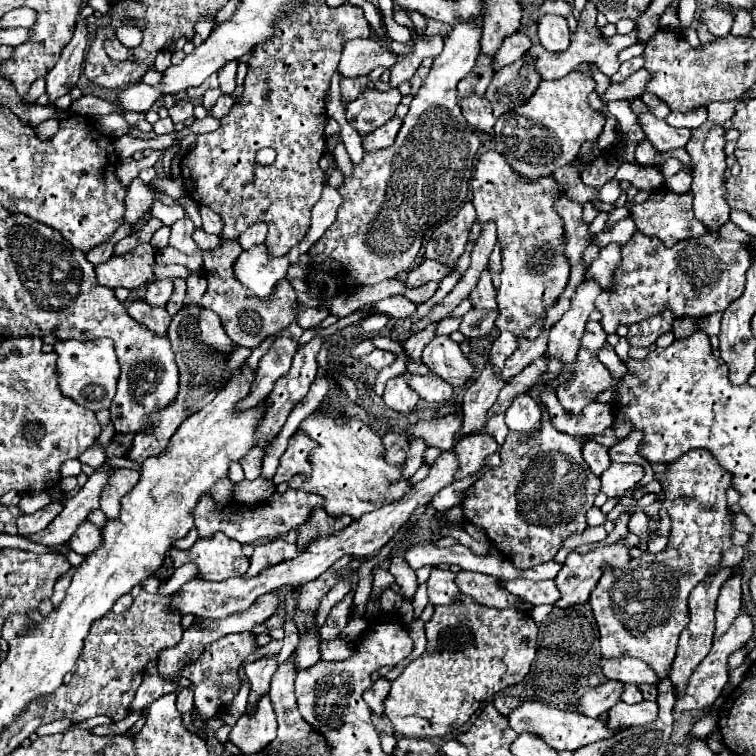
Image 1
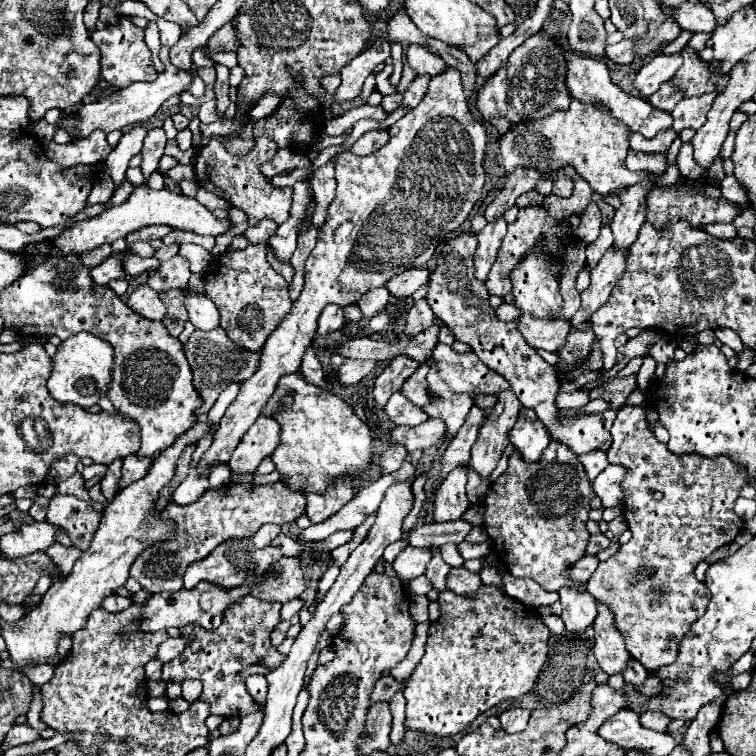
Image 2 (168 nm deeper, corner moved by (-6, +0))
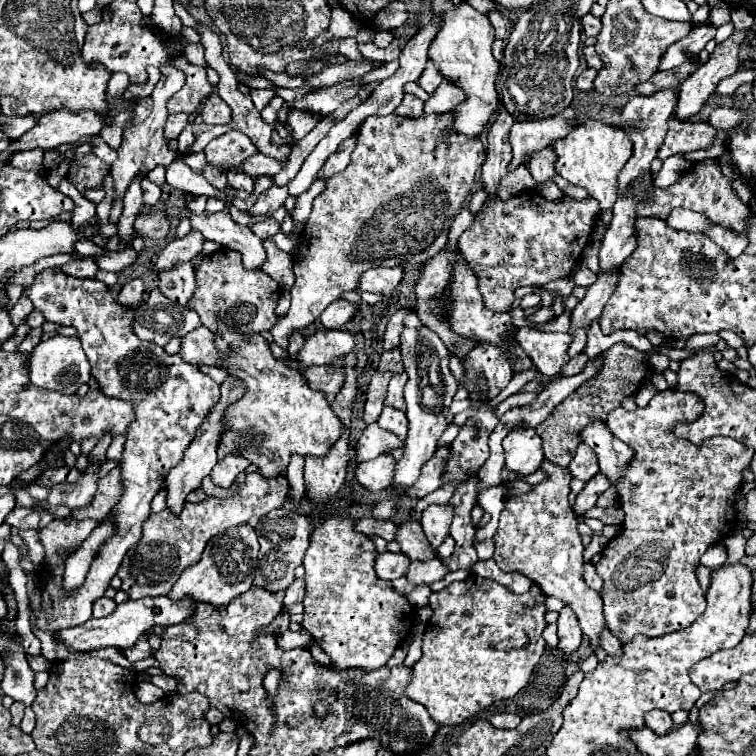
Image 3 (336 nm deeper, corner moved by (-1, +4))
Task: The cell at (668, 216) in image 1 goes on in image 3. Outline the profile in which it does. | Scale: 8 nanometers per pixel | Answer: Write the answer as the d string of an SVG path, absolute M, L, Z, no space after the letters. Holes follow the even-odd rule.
M702 160L702 162L696 162L672 186L668 186L668 188L654 188L652 190L652 196L646 198L646 202L642 202L638 206L638 216L666 218L674 208L688 208L688 210L694 210L694 212L702 212L714 224L720 224L720 226L724 226L724 228L728 228L728 230L732 230L736 234L748 234L746 222L748 222L752 210L732 190L732 180L726 178L720 172L718 160Z

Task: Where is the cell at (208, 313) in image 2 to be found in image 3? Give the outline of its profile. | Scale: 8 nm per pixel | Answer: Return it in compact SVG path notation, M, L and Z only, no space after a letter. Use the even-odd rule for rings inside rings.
M190 262L176 264L174 270L162 270L158 274L158 280L160 280L158 282L160 292L166 298L170 298L170 300L174 300L174 302L178 302L182 306L188 304L188 300L194 294L194 288L196 288L194 268L192 268Z

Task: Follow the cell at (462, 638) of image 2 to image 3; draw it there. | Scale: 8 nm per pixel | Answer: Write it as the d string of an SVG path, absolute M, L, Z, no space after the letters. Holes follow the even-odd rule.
M470 574L462 582L452 582L440 592L432 592L430 606L434 610L422 644L422 658L412 668L412 682L406 688L406 696L426 706L432 720L442 726L456 726L472 718L480 710L498 700L514 698L530 680L540 656L544 654L542 630L546 628L546 596L534 584L530 592L514 594L510 588Z

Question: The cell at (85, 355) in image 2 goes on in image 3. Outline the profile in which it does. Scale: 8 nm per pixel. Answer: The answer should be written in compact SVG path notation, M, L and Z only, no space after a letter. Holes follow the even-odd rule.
M54 334L46 340L42 340L26 358L28 374L34 386L46 388L46 390L58 390L62 394L74 394L82 384L90 380L90 364L86 360L86 354L82 350L82 344L78 338L68 338Z

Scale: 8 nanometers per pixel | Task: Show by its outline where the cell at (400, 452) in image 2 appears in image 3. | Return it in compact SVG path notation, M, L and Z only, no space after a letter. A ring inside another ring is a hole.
M382 454L370 462L360 462L356 466L356 480L370 492L384 492L392 488L394 464L394 458L388 454Z

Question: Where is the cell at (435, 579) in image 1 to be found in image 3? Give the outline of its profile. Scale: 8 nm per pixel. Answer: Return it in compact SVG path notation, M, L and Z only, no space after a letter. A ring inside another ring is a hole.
M404 522L398 526L394 540L400 544L402 552L410 556L410 560L430 560L434 554L430 552L430 544L422 532L420 522Z

